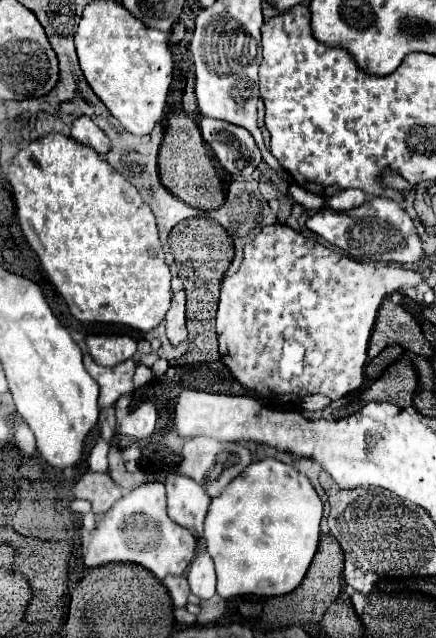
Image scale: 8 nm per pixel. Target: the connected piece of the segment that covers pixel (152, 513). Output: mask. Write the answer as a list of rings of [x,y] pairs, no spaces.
[[[145,482],[97,518],[89,540],[89,550],[85,554],[85,566],[95,568],[111,562],[131,562],[151,570],[159,580],[163,580],[165,576],[181,576],[191,564],[195,548],[197,538],[185,528],[179,528],[167,516],[165,486],[161,482]]]

